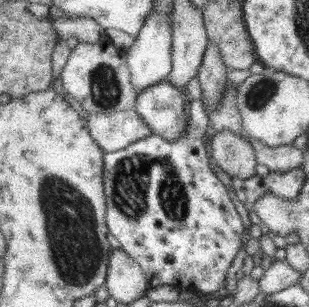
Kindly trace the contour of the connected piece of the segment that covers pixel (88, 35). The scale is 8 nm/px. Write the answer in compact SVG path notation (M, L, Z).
M50 16L49 19L59 40L66 40L75 36L79 42L95 44L104 34L104 29L91 17L64 19L63 17Z

